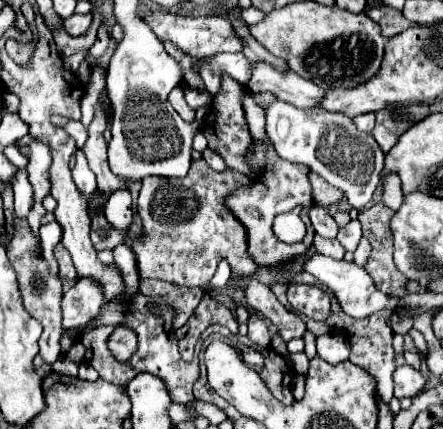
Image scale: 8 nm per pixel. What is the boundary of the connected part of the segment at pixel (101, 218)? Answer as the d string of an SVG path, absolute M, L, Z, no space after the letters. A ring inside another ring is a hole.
M97 215L93 217L93 223L91 223L91 241L93 241L93 247L95 251L103 251L103 249L113 249L117 247L121 241L125 241L125 231L119 231L119 229L113 229L105 215Z

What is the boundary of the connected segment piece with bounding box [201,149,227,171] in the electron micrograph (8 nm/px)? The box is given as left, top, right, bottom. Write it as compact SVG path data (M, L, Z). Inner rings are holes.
M205 149L201 155L203 155L203 159L207 161L207 165L209 165L211 169L217 169L217 171L225 171L225 169L227 169L227 165L223 163L223 159L221 159L217 153Z

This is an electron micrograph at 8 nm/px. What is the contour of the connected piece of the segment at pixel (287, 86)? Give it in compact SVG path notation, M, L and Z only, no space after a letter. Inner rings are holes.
M265 61L251 63L251 79L247 81L247 87L253 93L271 93L299 109L317 107L323 93L323 89L313 85L313 81L307 81L289 69L279 71Z

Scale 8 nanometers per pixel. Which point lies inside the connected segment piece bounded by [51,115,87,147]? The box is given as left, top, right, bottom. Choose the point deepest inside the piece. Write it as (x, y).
(74, 128)

